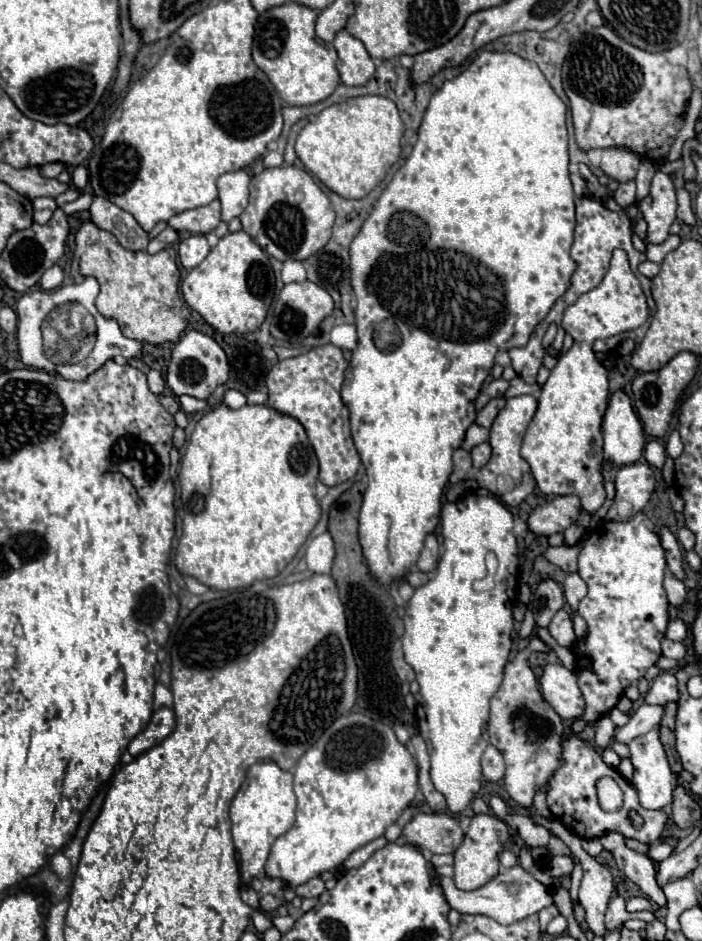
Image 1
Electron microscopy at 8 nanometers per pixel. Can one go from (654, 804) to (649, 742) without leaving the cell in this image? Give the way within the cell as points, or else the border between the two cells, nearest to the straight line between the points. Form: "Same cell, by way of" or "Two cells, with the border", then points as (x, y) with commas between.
Same cell, by way of (653, 804), (650, 784)

